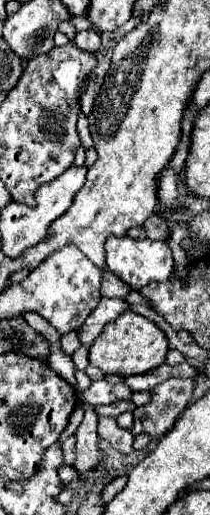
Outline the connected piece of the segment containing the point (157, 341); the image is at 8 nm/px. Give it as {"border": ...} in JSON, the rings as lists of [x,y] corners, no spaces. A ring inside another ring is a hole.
{"border":[[[127,309],[117,321],[105,325],[101,335],[93,341],[93,345],[89,347],[89,365],[101,369],[105,375],[109,373],[113,375],[119,373],[123,377],[137,375],[161,365],[165,361],[167,349],[169,347],[167,347],[165,333],[153,321]]]}

